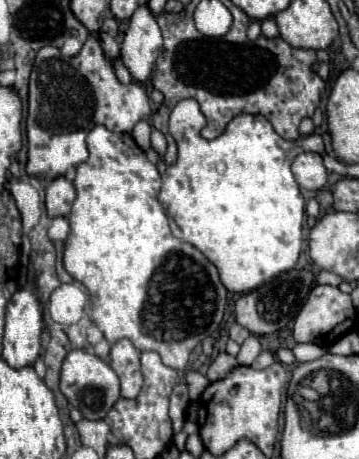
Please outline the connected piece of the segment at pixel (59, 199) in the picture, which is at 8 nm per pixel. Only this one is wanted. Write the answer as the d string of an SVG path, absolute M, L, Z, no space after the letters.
M55 178L45 188L45 210L49 218L69 216L71 204L75 200L75 188L67 178Z

